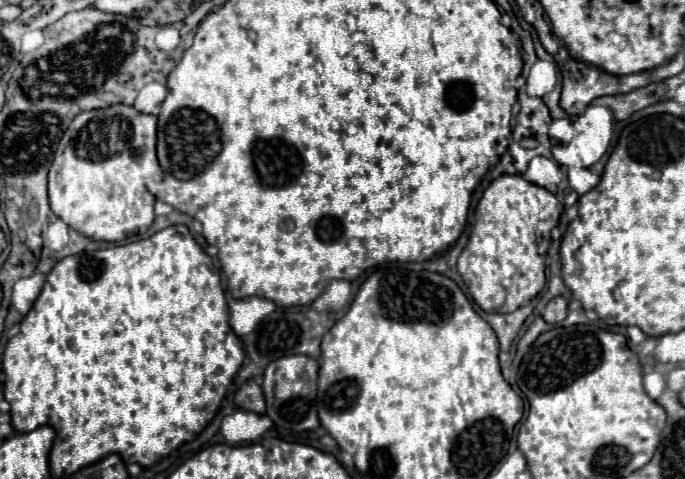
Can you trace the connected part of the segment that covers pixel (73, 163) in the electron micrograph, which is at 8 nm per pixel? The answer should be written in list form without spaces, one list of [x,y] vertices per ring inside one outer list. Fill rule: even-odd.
[[[115,104],[103,110],[81,112],[71,126],[65,130],[59,148],[55,152],[53,164],[49,168],[49,204],[51,210],[79,234],[103,240],[121,242],[131,234],[145,234],[153,224],[153,204],[155,196],[147,190],[145,182],[149,178],[161,178],[163,170],[157,162],[155,142],[157,142],[157,116],[141,114],[133,106]]]

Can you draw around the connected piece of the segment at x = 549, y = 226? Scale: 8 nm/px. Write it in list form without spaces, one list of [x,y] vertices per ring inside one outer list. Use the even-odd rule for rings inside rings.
[[[503,174],[489,184],[475,208],[475,226],[471,230],[469,242],[457,260],[457,270],[463,282],[467,284],[471,298],[477,302],[481,310],[509,314],[541,292],[541,288],[545,286],[547,248],[551,244],[549,232],[557,226],[561,212],[563,204],[549,190],[543,190],[541,186],[527,182],[519,174]]]

